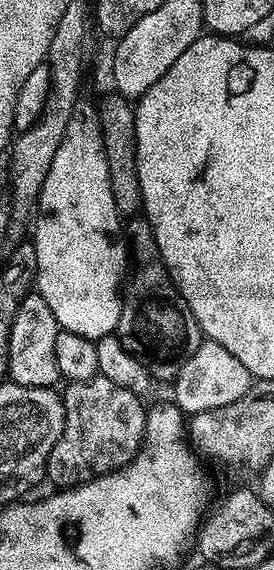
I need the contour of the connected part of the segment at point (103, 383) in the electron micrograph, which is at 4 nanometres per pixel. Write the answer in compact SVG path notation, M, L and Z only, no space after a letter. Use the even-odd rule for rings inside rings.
M102 376L80 382L68 382L62 388L63 431L57 444L53 444L53 452L49 452L46 481L51 481L55 485L52 487L55 488L80 486L131 463L138 454L143 444L143 434L147 431L148 407L143 406L144 399L129 392L129 388L121 388L121 384L113 384L113 380Z

